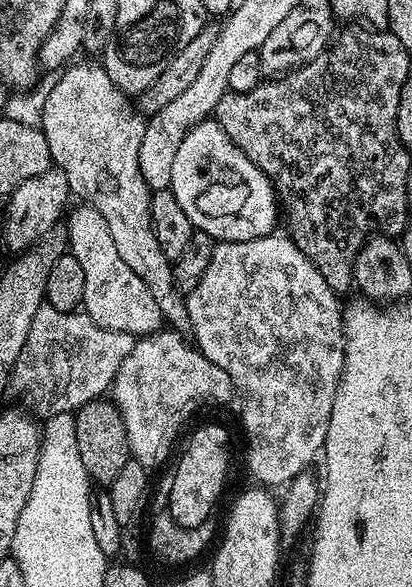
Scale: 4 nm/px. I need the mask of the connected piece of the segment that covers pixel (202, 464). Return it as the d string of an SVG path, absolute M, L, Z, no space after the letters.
M204 424L201 428L196 428L192 432L192 437L188 440L188 445L184 448L184 453L180 456L180 461L176 464L176 469L172 472L172 485L168 488L168 508L167 515L178 522L178 526L198 526L206 522L213 515L216 503L220 500L220 495L224 492L224 483L228 480L228 432L220 424Z

